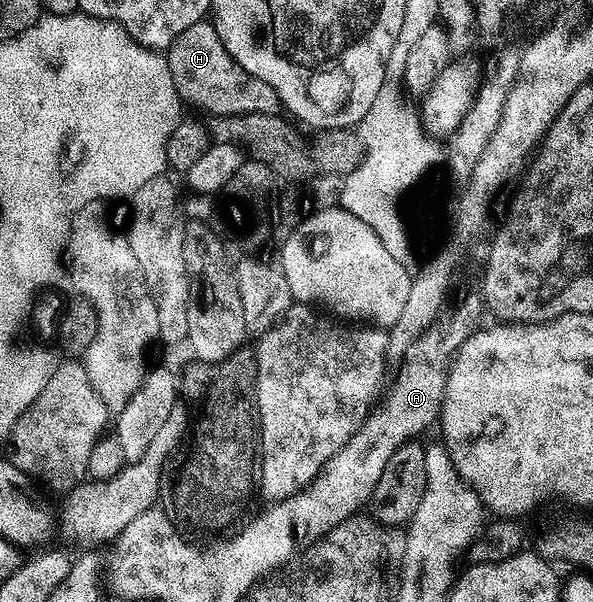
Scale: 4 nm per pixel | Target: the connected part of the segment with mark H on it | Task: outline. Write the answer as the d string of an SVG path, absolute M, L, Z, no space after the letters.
M202 22L183 30L183 34L179 34L169 45L167 59L175 90L186 105L194 104L213 116L234 118L249 114L271 115L282 111L279 94L275 94L275 90L271 90L263 78L247 74L247 70L243 70L243 66L231 58L212 23Z

